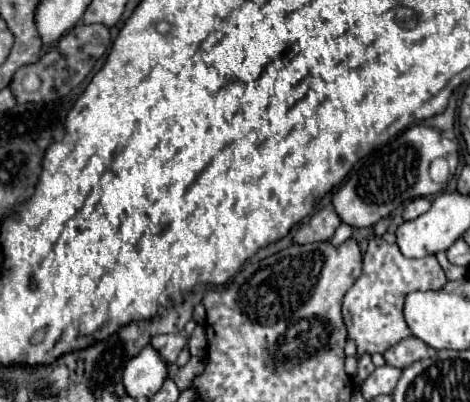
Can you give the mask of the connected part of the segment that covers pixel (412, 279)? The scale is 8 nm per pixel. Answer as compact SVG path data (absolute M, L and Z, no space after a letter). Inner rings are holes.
M381 237L369 241L369 249L363 255L363 271L343 299L343 323L347 337L357 345L357 359L365 353L385 353L391 345L409 337L411 331L403 319L403 301L411 291L441 289L447 283L441 265L435 255L423 259L407 259L399 253L397 245L385 243ZM395 257L395 259L393 259Z

